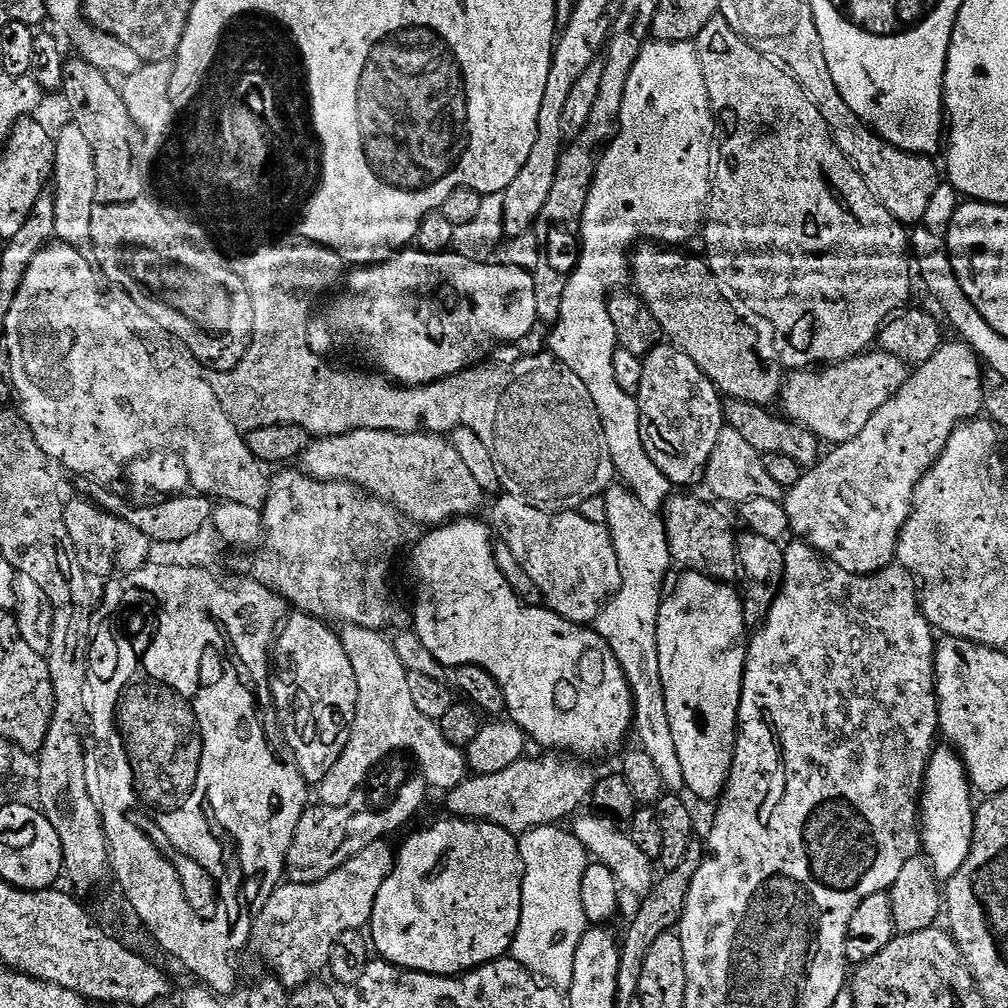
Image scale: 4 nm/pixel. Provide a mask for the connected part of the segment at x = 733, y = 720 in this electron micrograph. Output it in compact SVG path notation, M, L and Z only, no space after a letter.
M691 570L683 573L676 580L676 585L671 585L670 591L660 601L660 614L658 616L658 670L662 678L662 690L666 698L666 714L670 718L670 730L674 734L674 746L678 749L678 759L682 761L682 774L684 775L685 789L693 792L700 800L719 801L724 794L724 788L728 784L728 775L732 773L732 763L736 753L736 734L740 722L740 695L744 689L744 667L748 657L749 629L744 622L744 605L739 591L732 589L728 582L714 580L710 576L704 576L700 572Z

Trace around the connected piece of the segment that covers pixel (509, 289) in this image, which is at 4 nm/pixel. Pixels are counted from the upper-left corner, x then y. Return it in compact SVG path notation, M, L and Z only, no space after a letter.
M401 250L392 259L384 261L383 264L371 266L360 266L356 272L347 277L343 285L344 293L337 298L333 304L328 304L324 309L317 311L309 322L309 344L321 358L331 357L331 352L353 352L356 356L361 356L365 360L365 365L379 370L389 380L398 385L422 385L432 384L435 380L445 380L448 376L456 376L460 372L467 372L469 368L479 365L483 356L487 357L492 349L499 344L510 344L523 341L523 336L528 336L532 332L532 327L537 327L538 305L534 294L534 278L527 268L516 268L514 265L501 262L480 263L478 261L468 261L464 257L448 252L421 252L419 250Z

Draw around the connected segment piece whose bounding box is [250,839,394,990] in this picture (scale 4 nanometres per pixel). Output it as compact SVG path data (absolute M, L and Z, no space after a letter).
M387 839L376 840L366 846L366 850L354 854L354 858L350 858L341 868L334 870L334 874L318 882L284 882L270 894L266 906L258 913L252 925L250 948L272 967L269 968L271 975L279 978L285 988L295 990L309 980L319 977L327 969L330 950L334 947L334 942L338 942L338 934L346 934L346 930L363 929L371 921L378 890L382 890L382 882L386 882L394 863L394 848L388 843Z

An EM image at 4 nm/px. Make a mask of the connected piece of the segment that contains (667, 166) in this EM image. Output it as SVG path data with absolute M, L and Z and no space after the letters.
M656 40L655 42L645 44L644 49L640 52L638 62L634 64L634 70L626 82L616 135L612 137L610 143L603 149L596 166L596 176L592 179L590 194L586 198L586 210L580 219L580 261L576 263L576 269L568 277L566 298L562 298L560 320L551 329L551 355L557 356L563 364L570 366L570 370L574 370L574 374L578 374L578 378L582 378L582 382L586 382L586 390L590 390L592 405L596 407L598 414L602 418L602 430L606 434L607 459L609 461L612 460L617 474L621 476L617 477L635 494L638 502L642 502L642 506L646 506L646 510L655 513L659 513L663 509L665 502L668 501L669 496L673 495L674 485L666 478L666 474L662 474L662 470L658 470L658 466L654 466L654 458L650 458L650 454L646 454L646 446L642 442L642 430L640 429L640 407L636 401L636 396L629 394L626 390L622 390L622 386L618 386L618 378L614 378L614 354L618 345L616 335L614 334L614 322L610 322L610 314L608 313L608 298L613 290L619 289L623 285L620 283L624 279L626 281L629 279L630 253L633 251L634 246L644 241L655 242L661 246L684 246L687 240L692 240L695 236L697 239L701 235L706 223L706 209L712 195L712 185L714 183L714 141L717 139L717 136L718 120L713 113L712 103L708 97L706 78L702 72L702 62L700 61L700 55L696 52L695 43L686 40L682 42Z

